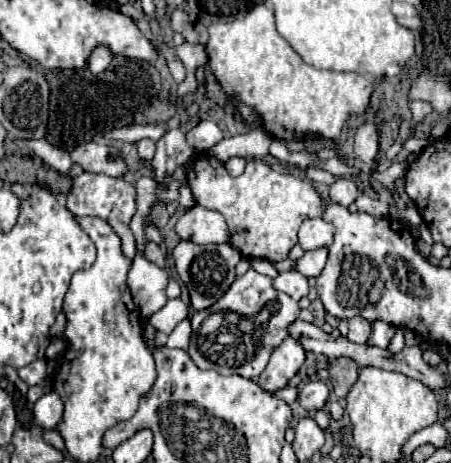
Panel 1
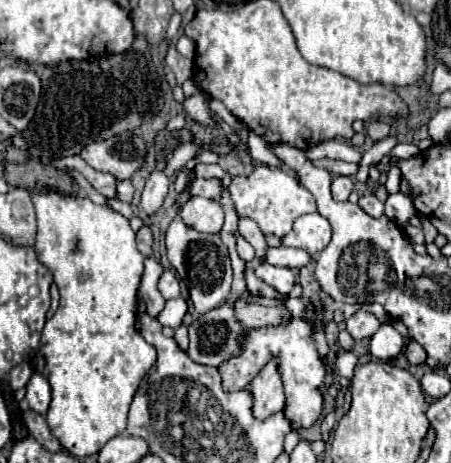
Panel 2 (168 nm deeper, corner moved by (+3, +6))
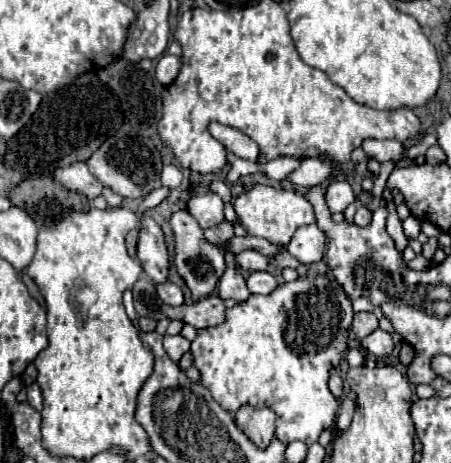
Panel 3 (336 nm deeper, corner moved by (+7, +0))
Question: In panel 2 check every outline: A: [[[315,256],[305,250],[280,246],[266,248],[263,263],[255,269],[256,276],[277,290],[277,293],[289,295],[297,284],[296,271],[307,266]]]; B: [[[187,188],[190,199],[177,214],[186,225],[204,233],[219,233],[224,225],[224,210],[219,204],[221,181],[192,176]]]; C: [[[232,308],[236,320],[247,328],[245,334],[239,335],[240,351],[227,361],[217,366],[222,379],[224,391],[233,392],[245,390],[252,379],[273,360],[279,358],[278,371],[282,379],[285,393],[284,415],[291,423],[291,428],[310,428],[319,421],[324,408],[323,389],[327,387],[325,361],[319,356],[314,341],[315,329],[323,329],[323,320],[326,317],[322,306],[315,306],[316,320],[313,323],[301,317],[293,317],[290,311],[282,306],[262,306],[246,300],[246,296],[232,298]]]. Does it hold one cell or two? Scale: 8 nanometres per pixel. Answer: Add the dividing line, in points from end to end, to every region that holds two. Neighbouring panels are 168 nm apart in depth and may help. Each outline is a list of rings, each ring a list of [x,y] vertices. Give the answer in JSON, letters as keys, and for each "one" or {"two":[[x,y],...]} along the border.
{"A":{"two":[[263,263],[267,262],[272,265],[285,266],[296,270]]},"B":{"two":[[190,197],[192,195],[201,195],[217,200]]},"C":{"two":[[292,316],[279,324],[247,329]]}}

